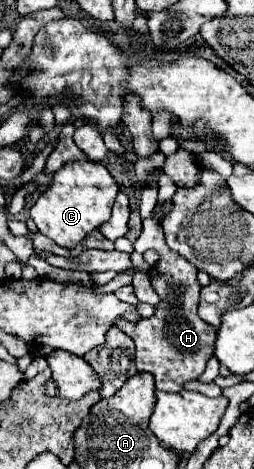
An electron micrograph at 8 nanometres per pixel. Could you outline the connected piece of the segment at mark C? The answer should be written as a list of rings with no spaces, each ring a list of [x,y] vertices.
[[[67,163],[59,171],[55,171],[49,191],[41,193],[35,205],[31,207],[31,219],[35,221],[39,233],[53,239],[59,247],[73,249],[85,239],[87,233],[107,223],[117,193],[119,187],[115,179],[101,163]]]

